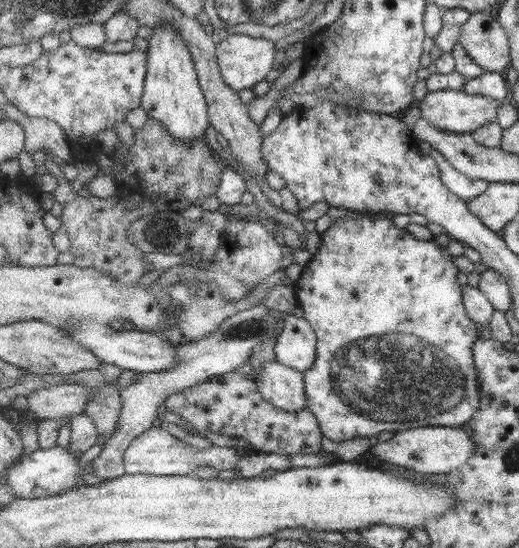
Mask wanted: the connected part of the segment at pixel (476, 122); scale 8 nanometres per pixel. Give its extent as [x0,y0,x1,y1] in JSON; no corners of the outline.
[416,90,503,133]

